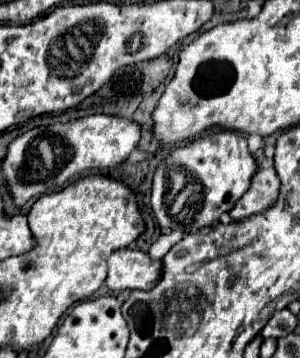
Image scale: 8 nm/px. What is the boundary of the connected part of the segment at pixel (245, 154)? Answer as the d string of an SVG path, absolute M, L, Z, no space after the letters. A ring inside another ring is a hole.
M233 131L209 133L193 143L173 147L153 177L153 215L159 227L165 229L213 227L219 223L219 217L225 211L231 211L249 191L255 173L257 161L247 149L247 139Z

